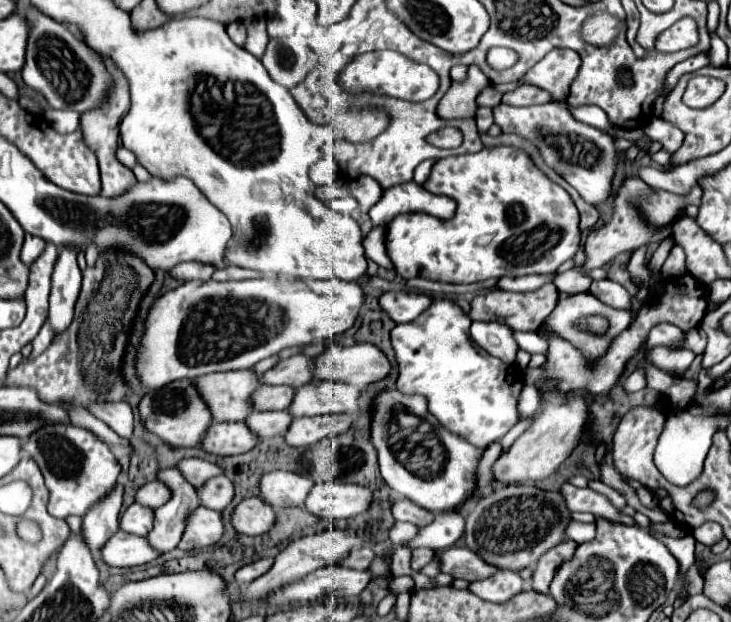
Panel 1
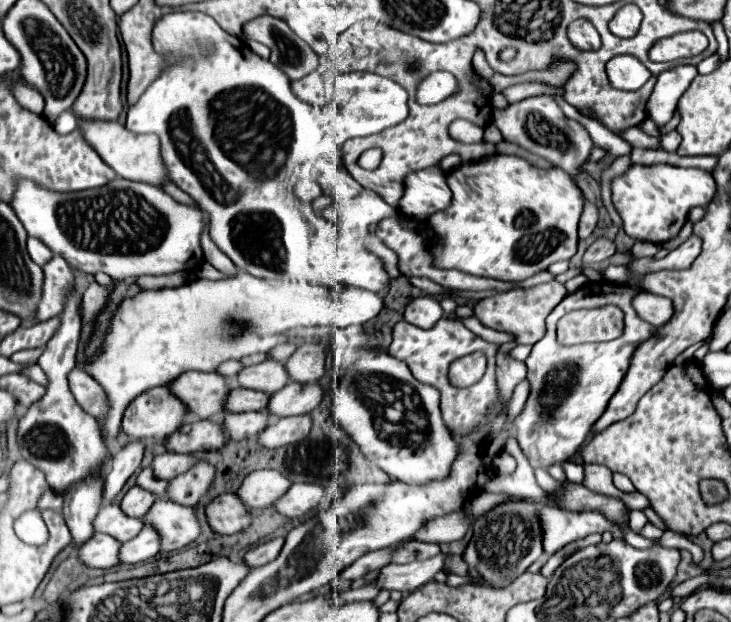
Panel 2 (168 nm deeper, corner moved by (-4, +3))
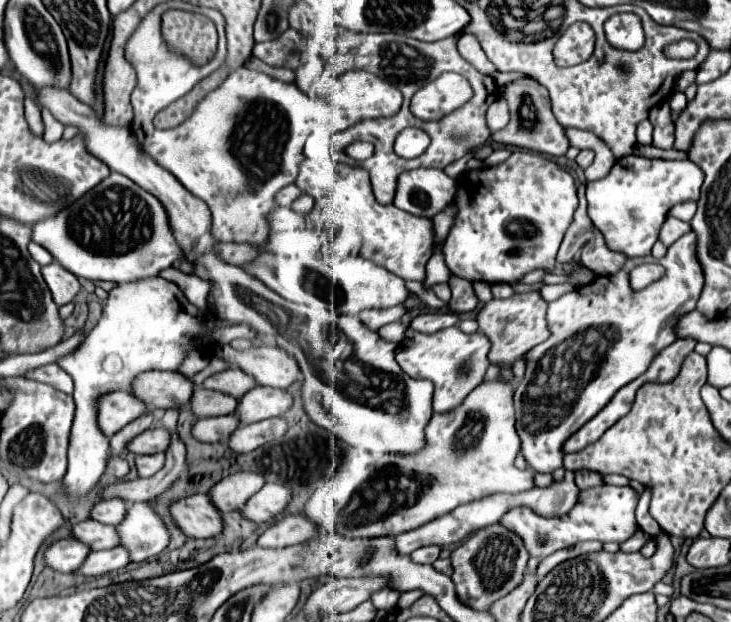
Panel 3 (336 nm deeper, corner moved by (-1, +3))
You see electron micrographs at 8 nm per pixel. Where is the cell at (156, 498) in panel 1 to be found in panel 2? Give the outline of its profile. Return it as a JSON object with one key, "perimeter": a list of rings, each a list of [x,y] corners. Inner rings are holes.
{"perimeter":[[[132,486],[128,490],[128,494],[122,498],[120,506],[124,508],[124,512],[128,512],[128,516],[144,518],[154,502],[156,502],[156,494],[154,492],[148,492],[148,490],[140,488],[140,486]]]}

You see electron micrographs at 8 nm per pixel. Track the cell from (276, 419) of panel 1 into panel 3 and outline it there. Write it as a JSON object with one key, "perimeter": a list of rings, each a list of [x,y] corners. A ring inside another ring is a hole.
{"perimeter":[[[231,414],[215,416],[215,418],[199,418],[193,424],[191,434],[199,442],[225,442],[229,438],[229,434],[233,432],[233,428],[237,428],[237,426],[239,426],[239,422]]]}

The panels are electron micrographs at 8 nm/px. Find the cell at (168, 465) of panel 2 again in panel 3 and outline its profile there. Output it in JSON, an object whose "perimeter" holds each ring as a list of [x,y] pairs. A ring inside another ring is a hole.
{"perimeter":[[[151,454],[151,456],[135,456],[135,466],[137,466],[137,474],[141,478],[149,478],[155,472],[159,472],[165,464],[163,454]]]}

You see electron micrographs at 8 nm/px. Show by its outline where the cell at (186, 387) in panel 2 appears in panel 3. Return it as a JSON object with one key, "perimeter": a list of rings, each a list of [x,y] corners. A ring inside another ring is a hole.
{"perimeter":[[[141,372],[131,386],[131,394],[147,408],[179,408],[189,402],[193,382],[179,372]]]}

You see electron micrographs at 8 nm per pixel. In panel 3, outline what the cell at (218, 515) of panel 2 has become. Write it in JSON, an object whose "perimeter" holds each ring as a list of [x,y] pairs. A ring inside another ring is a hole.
{"perimeter":[[[193,494],[175,500],[169,506],[169,514],[187,538],[211,538],[223,528],[221,514],[211,504],[207,494]]]}

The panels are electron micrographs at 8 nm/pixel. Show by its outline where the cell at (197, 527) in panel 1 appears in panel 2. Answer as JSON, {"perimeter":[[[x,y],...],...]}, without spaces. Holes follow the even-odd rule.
{"perimeter":[[[156,500],[144,522],[152,522],[160,528],[162,550],[180,550],[194,542],[202,534],[200,520],[192,506],[182,506],[172,500]]]}

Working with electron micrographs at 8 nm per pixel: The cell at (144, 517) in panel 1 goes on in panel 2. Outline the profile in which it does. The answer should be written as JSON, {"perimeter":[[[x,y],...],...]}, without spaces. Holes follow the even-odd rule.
{"perimeter":[[[110,504],[100,508],[94,520],[94,528],[96,532],[110,534],[120,542],[128,542],[134,536],[138,536],[138,532],[144,528],[144,522],[140,518],[126,516],[118,504]]]}

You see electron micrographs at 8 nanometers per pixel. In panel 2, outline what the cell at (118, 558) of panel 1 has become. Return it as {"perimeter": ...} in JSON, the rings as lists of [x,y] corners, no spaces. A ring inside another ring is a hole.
{"perimeter":[[[94,534],[84,548],[80,548],[80,560],[92,568],[114,568],[120,564],[122,544],[108,534]]]}

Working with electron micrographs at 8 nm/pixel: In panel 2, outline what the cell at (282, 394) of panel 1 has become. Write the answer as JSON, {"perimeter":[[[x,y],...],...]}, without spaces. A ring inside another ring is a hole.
{"perimeter":[[[234,388],[232,396],[228,396],[228,410],[230,412],[248,412],[248,410],[264,410],[268,406],[270,394],[248,390],[248,388]]]}

